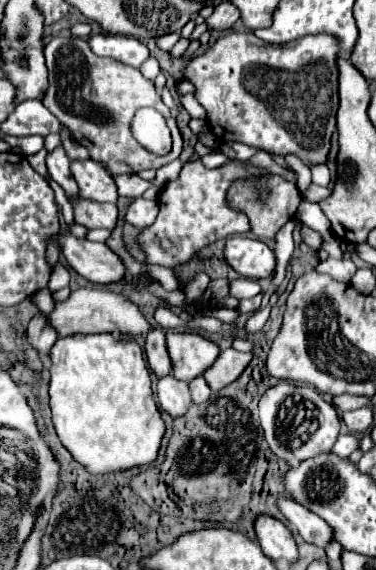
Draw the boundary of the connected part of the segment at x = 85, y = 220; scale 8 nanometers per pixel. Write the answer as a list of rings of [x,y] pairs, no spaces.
[[[79,199],[73,203],[75,207],[75,221],[87,229],[109,229],[113,231],[119,219],[119,209],[113,203],[93,203]]]

